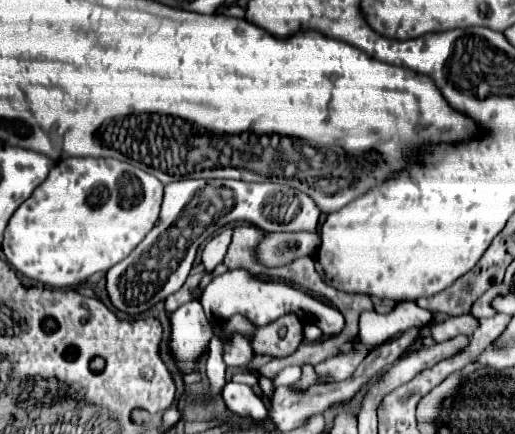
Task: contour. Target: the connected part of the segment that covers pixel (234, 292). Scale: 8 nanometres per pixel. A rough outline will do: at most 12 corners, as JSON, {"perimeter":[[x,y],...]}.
{"perimeter":[[251,272],[213,276],[201,304],[215,336],[219,320],[243,314],[265,326],[311,312],[325,336],[343,314],[287,282]]}

